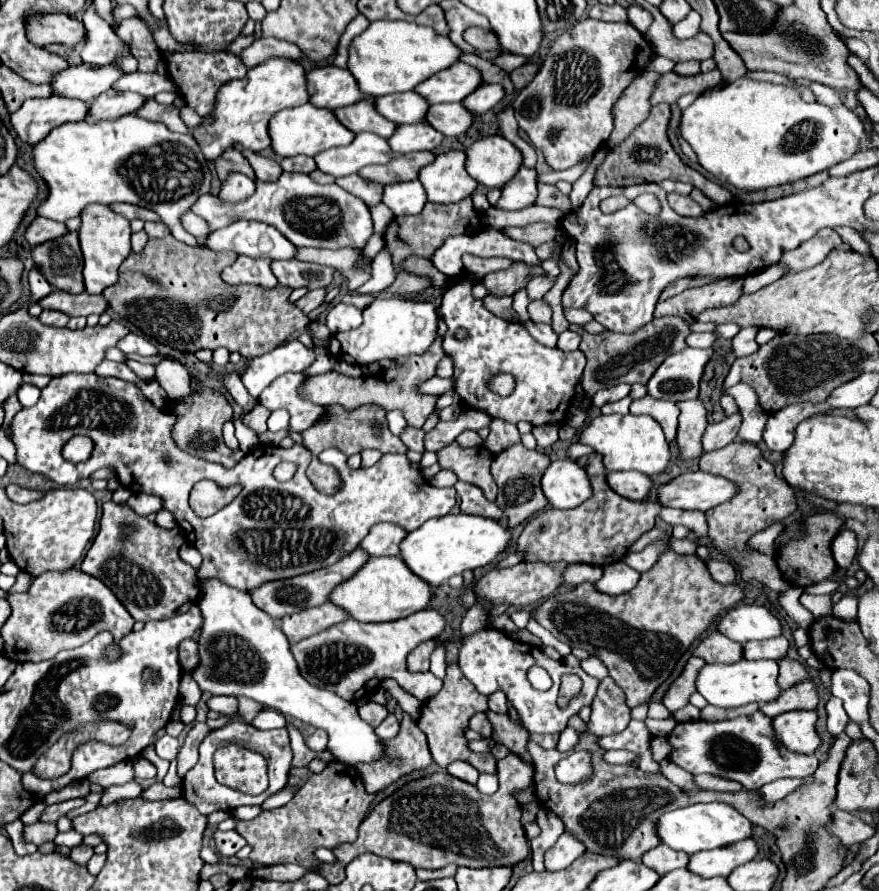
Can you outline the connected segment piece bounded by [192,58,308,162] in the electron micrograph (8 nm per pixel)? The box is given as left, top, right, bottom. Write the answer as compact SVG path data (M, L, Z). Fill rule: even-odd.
M270 58L256 68L250 68L248 74L240 80L232 80L220 86L214 108L208 114L210 120L204 120L192 130L192 136L200 144L206 160L218 160L228 148L240 144L246 150L262 152L270 146L268 122L270 118L282 110L292 106L302 106L308 102L306 92L306 74L304 68L288 58Z

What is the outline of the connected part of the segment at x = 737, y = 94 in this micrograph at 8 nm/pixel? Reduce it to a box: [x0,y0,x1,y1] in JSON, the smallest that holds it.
[681,78,858,190]

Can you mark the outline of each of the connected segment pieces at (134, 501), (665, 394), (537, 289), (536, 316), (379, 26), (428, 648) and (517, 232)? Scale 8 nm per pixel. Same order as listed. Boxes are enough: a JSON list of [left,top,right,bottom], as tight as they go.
[[128,494,162,516],[646,348,712,400],[526,276,554,300],[530,300,552,324],[348,20,462,98],[408,640,436,672],[504,222,556,246]]

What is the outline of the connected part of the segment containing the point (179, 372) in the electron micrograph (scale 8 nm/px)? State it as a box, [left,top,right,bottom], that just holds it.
[156,360,190,400]

